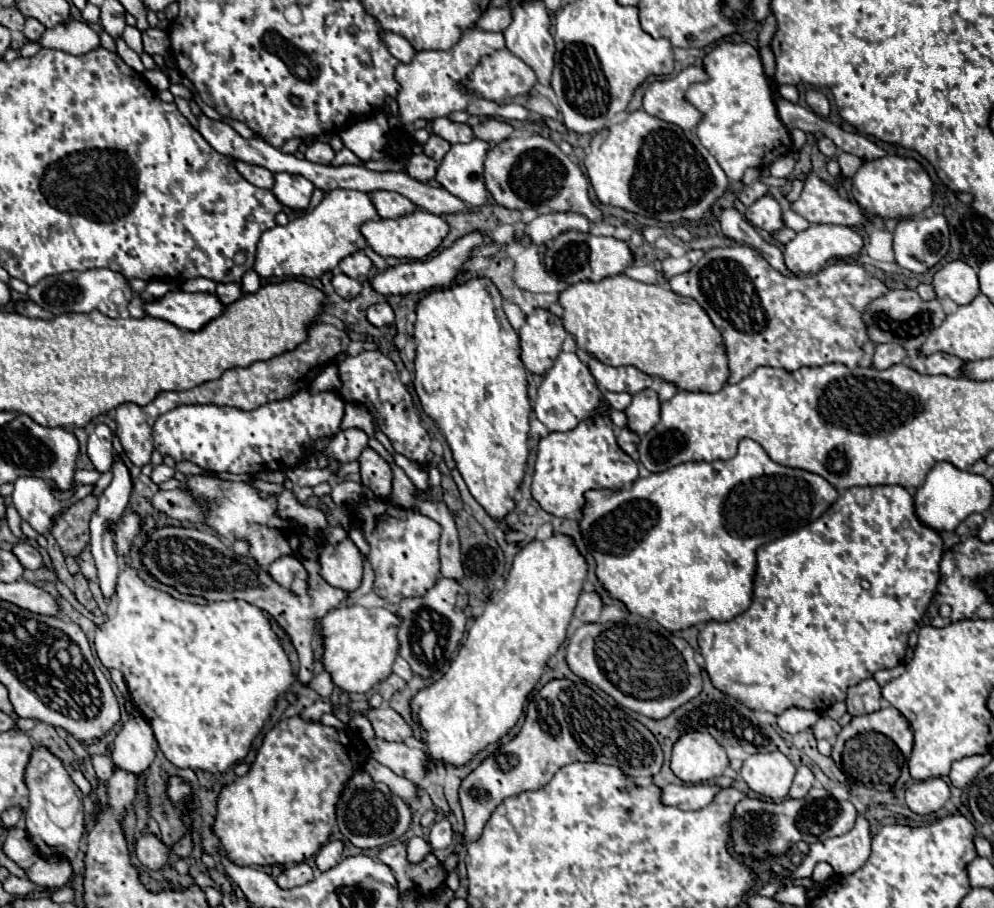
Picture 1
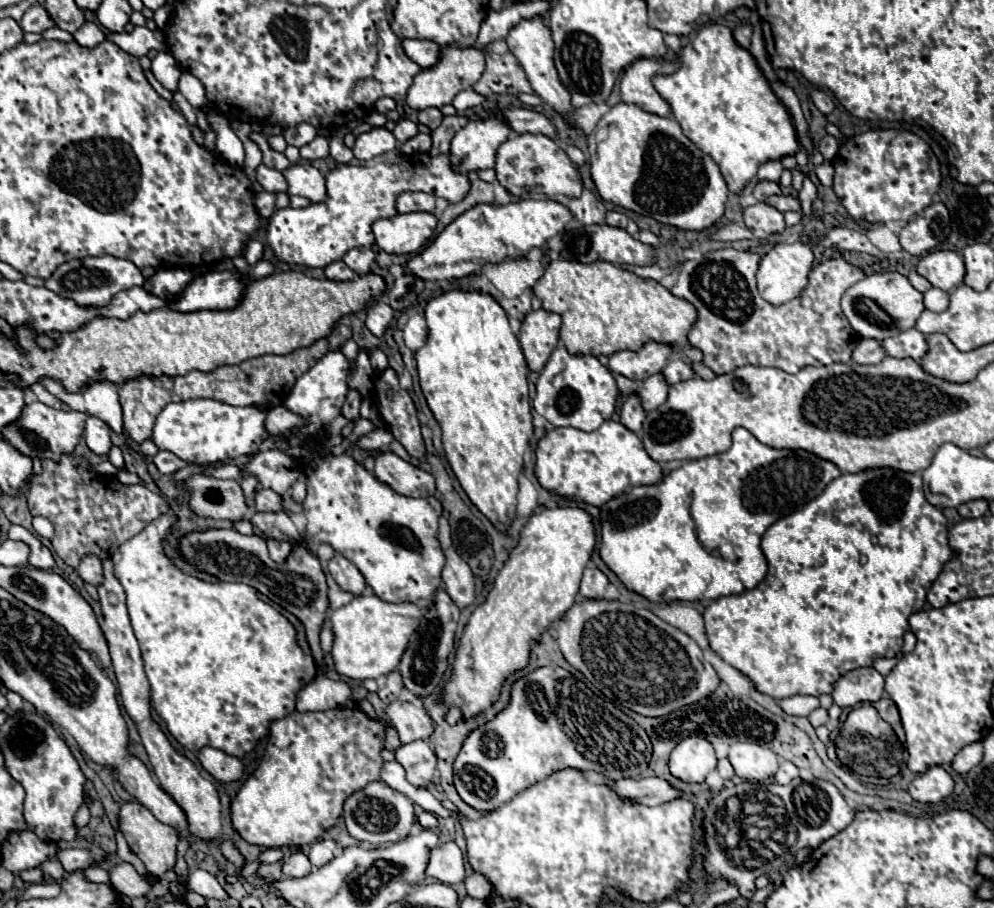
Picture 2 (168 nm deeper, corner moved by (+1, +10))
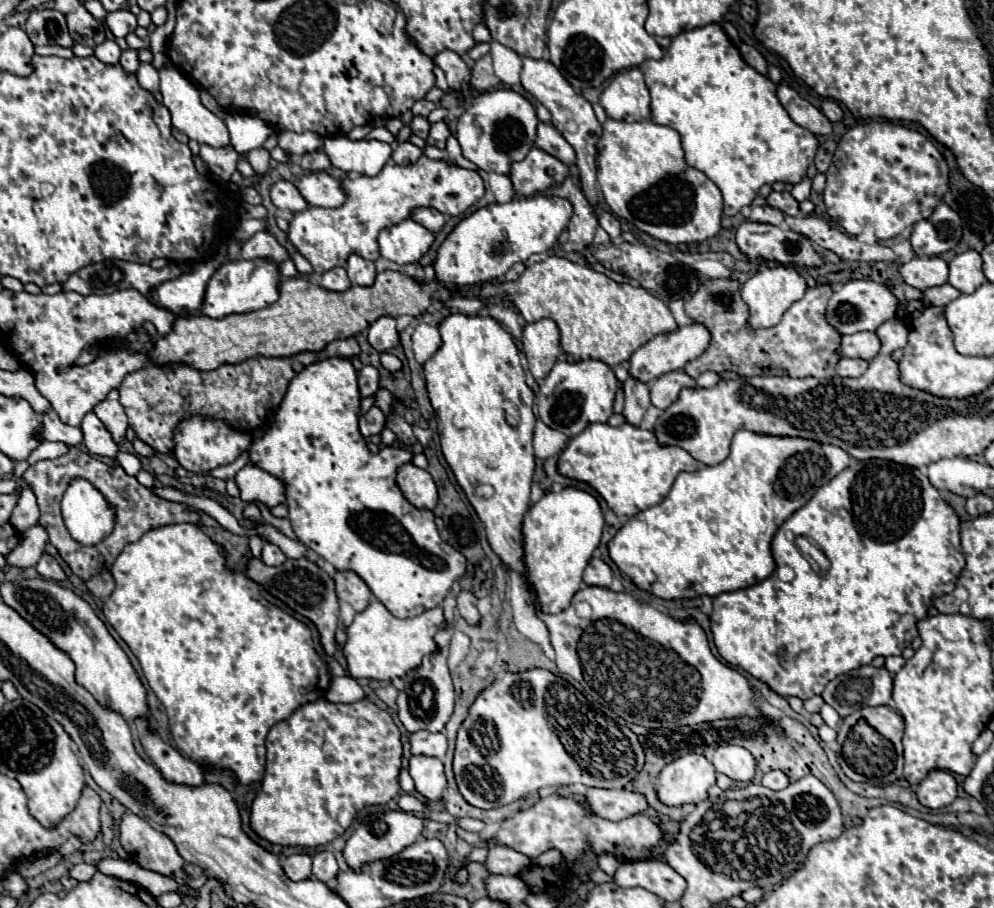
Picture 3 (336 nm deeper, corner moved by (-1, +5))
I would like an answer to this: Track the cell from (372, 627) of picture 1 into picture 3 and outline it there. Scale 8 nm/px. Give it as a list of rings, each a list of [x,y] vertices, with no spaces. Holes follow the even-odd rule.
[[[372,601],[366,611],[356,613],[354,621],[346,625],[346,643],[342,653],[348,661],[348,671],[354,679],[376,679],[388,681],[394,677],[404,677],[408,671],[418,667],[424,655],[436,651],[434,633],[444,627],[442,607],[434,607],[416,617],[398,619],[380,601]]]

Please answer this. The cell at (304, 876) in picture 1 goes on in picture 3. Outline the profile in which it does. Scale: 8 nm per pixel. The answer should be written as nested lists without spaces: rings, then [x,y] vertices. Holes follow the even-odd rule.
[[[290,855],[282,863],[282,869],[288,875],[288,879],[292,881],[310,879],[312,877],[312,859],[308,855]]]

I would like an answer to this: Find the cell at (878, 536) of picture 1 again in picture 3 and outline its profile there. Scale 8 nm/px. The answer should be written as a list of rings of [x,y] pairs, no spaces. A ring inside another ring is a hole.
[[[870,459],[870,461],[852,461],[850,467],[846,467],[840,475],[836,475],[830,483],[826,483],[824,487],[820,487],[816,491],[816,495],[802,507],[798,509],[788,521],[782,523],[782,527],[776,531],[774,539],[772,539],[772,557],[776,561],[776,565],[790,565],[796,571],[796,577],[792,583],[782,583],[776,575],[770,575],[768,579],[740,589],[740,591],[732,591],[732,593],[722,593],[718,597],[714,597],[714,611],[710,615],[710,629],[714,635],[714,645],[720,653],[722,659],[726,659],[730,665],[744,669],[746,673],[750,673],[752,677],[760,679],[762,683],[766,683],[774,693],[782,695],[782,697],[798,697],[802,701],[820,695],[824,691],[824,687],[836,679],[842,673],[848,673],[852,669],[870,665],[874,661],[874,657],[890,657],[890,655],[902,655],[902,651],[906,647],[910,647],[912,639],[918,635],[916,631],[916,623],[920,619],[924,619],[928,615],[928,607],[932,605],[932,599],[938,595],[946,595],[954,589],[954,583],[960,575],[960,571],[964,569],[964,555],[962,555],[962,547],[960,547],[960,519],[954,513],[954,509],[940,497],[940,493],[930,485],[928,477],[924,471],[906,467],[906,465],[898,465],[892,461],[882,461],[882,459]],[[798,535],[806,535],[808,539],[812,539],[818,549],[830,559],[830,571],[822,577],[818,573],[814,573],[808,565],[808,561],[804,561],[798,545],[796,545],[796,537]],[[784,651],[786,653],[786,661],[780,663],[778,653]]]

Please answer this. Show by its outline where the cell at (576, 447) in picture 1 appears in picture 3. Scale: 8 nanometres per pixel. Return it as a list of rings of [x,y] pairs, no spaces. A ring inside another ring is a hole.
[[[592,423],[580,435],[572,437],[558,459],[558,473],[588,483],[618,517],[632,517],[638,511],[660,503],[678,473],[696,471],[698,461],[680,447],[660,447],[652,431],[644,431],[630,423],[610,427],[608,423]]]

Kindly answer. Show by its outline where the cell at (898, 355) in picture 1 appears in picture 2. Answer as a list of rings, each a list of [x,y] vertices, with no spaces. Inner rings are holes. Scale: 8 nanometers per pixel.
[[[862,338],[852,352],[852,362],[854,364],[876,364],[884,356],[886,354],[884,354],[884,350],[880,350],[880,346],[876,346],[876,340]]]

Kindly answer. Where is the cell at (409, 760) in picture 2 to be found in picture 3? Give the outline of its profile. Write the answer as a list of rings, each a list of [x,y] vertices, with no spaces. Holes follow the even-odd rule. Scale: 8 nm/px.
[[[414,755],[410,759],[410,777],[414,779],[416,791],[420,795],[432,801],[442,799],[442,793],[446,789],[446,777],[440,759],[428,755]]]

